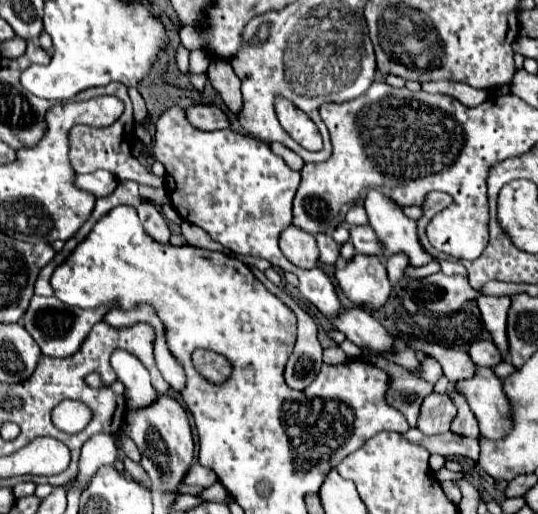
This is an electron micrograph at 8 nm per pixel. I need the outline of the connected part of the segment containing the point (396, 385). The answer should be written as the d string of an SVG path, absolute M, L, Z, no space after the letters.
M397 367L397 371L393 371L393 377L389 381L385 399L391 407L395 407L405 415L410 427L416 427L421 403L431 391L433 391L431 383L415 377L403 367Z

